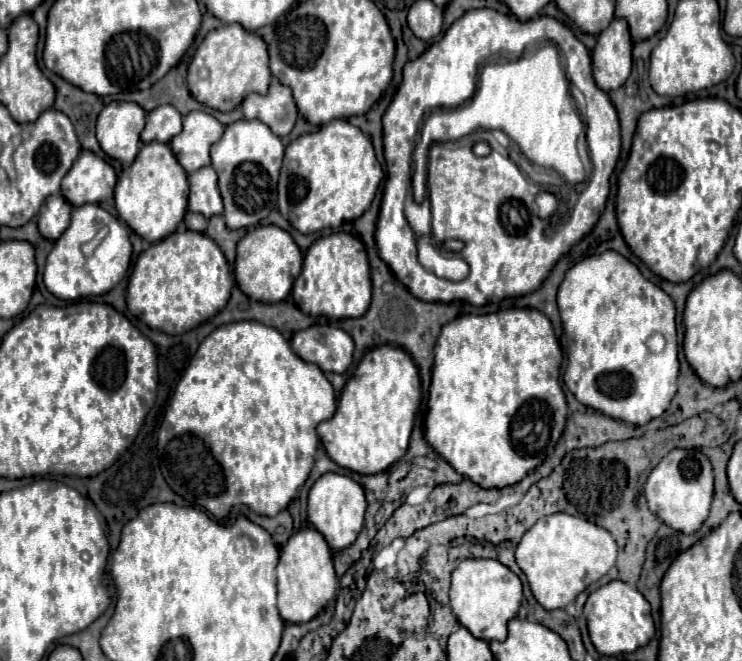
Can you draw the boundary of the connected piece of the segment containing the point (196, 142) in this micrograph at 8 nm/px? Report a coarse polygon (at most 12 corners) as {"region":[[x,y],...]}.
{"region":[[192,111],[170,141],[186,173],[210,165],[224,125]]}

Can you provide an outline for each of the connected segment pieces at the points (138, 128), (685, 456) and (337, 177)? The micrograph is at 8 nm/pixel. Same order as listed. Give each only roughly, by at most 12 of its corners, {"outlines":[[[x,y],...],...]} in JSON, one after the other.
{"outlines":[[[112,101],[96,121],[102,151],[132,163],[144,109]],[[698,449],[670,451],[644,495],[658,519],[696,533],[708,517],[712,465]],[[334,119],[286,147],[278,211],[338,229],[382,177],[370,137]]]}

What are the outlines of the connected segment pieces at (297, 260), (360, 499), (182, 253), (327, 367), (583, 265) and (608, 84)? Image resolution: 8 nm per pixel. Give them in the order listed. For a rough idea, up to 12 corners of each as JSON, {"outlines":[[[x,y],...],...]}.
{"outlines":[[[276,225],[238,243],[234,275],[254,301],[278,303],[302,253]],[[324,473],[308,495],[308,521],[330,549],[364,525],[364,489]],[[196,231],[140,253],[128,311],[182,335],[212,319],[234,279]],[[312,325],[292,341],[296,355],[322,371],[344,373],[352,337]],[[616,251],[566,271],[564,383],[624,423],[678,383],[674,303]],[[624,19],[598,35],[592,73],[602,91],[624,85],[632,37]]]}

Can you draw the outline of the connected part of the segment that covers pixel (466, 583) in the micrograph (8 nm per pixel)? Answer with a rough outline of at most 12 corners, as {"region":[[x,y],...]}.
{"region":[[464,559],[450,607],[476,639],[504,641],[522,583],[494,559]]}

